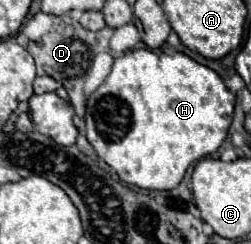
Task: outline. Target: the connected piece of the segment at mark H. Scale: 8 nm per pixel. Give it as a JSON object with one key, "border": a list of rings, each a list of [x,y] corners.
{"border":[[[134,49],[114,61],[106,81],[88,97],[86,137],[98,157],[104,159],[124,183],[156,191],[174,189],[196,159],[218,151],[232,123],[234,101],[234,93],[224,85],[220,75],[188,55],[180,51]]]}

